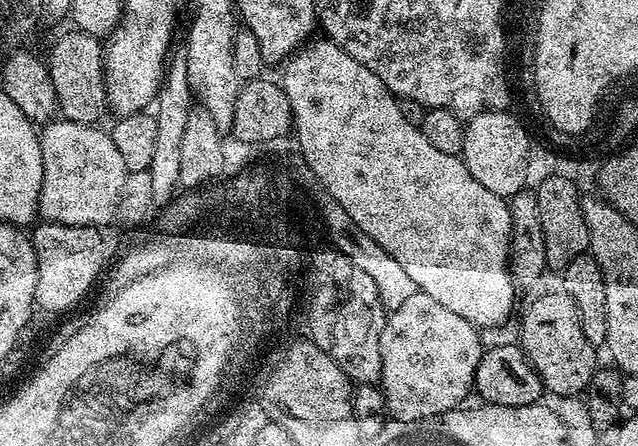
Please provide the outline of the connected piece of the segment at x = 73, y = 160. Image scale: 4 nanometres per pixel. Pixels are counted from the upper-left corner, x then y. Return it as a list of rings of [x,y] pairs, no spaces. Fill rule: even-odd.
[[[55,119],[42,126],[38,136],[44,161],[44,179],[39,191],[38,212],[42,215],[44,213],[48,222],[104,227],[103,225],[109,224],[117,217],[119,200],[129,170],[125,167],[125,159],[121,159],[121,151],[117,151],[110,132],[106,128],[99,128],[103,127],[82,125],[66,119]]]

